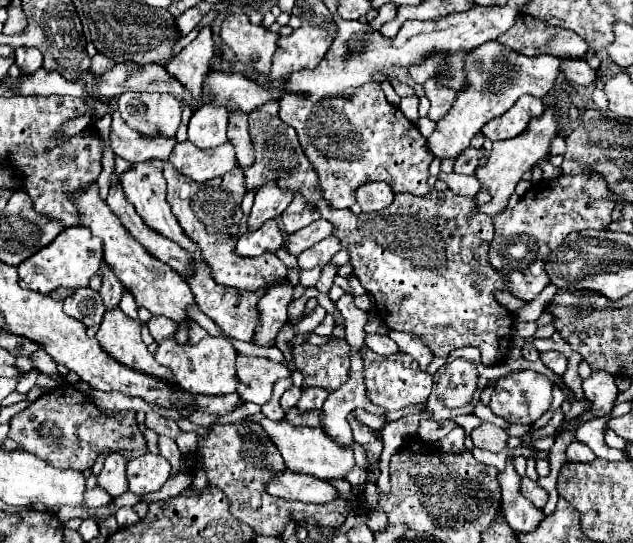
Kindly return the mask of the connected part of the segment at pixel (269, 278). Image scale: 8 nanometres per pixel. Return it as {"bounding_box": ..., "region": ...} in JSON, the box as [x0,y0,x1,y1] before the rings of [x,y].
{"bounding_box":[165,164,287,292],"region":[[[165,164],[165,180],[167,180],[167,202],[171,212],[175,214],[183,232],[197,244],[201,252],[201,260],[209,266],[211,278],[217,284],[231,288],[245,288],[257,292],[261,288],[271,288],[287,282],[287,266],[275,254],[263,254],[259,258],[239,258],[235,256],[235,242],[239,220],[243,218],[241,200],[243,200],[243,170],[235,166],[223,178],[207,180],[207,182],[187,182],[179,178],[171,166]]]}

